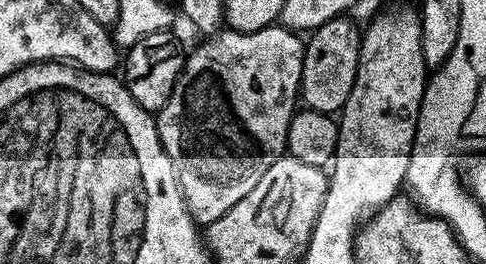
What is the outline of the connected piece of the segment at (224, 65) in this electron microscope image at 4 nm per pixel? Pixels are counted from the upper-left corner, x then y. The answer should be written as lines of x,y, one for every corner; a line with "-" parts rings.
271,25
259,31
222,29
217,32
216,37
207,38
202,42
206,43
200,44
194,52
189,52
186,55
186,64
182,66
180,77
176,81
168,101
156,115
158,136
162,142
162,148
164,153
168,153
168,161
172,161
172,169
178,179
178,188
182,190
182,196
186,202
186,207
190,210
190,216
199,225
216,221
224,213
228,213
228,209
232,209
232,205
236,205
236,201
240,201
240,197
246,196
256,185
256,181
260,181
260,177
264,177
264,173
268,173
268,169
278,159
282,158
286,151
286,134
288,133
290,118
296,113
294,99
296,103
300,95
302,85
302,52
304,50
303,40
295,32
281,25

